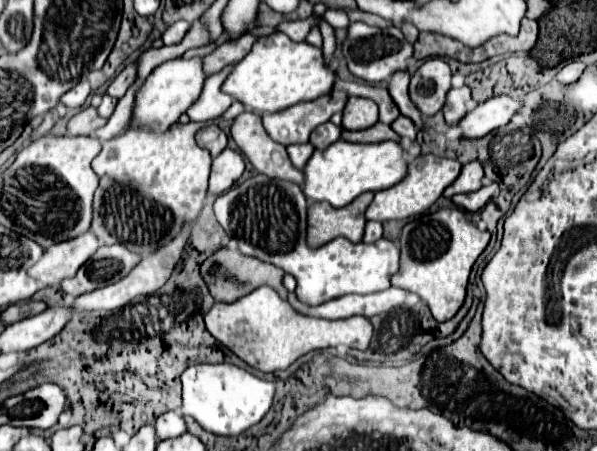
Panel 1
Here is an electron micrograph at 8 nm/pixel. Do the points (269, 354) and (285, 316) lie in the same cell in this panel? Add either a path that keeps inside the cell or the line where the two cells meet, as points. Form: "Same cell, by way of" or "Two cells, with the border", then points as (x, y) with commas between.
Same cell, by way of (275, 335)

